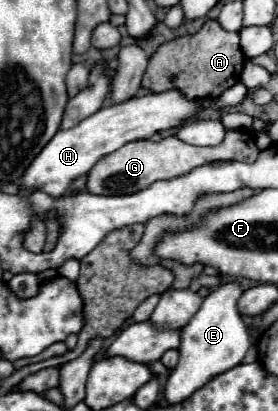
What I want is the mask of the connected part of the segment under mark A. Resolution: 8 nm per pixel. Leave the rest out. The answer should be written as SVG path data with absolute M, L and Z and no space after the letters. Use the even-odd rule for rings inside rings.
M207 19L197 33L177 37L155 51L143 75L143 87L153 93L177 89L185 95L185 99L217 99L223 91L239 83L243 63L245 55L239 47L239 33L225 31L217 21ZM179 63L181 71L193 79L179 79Z

